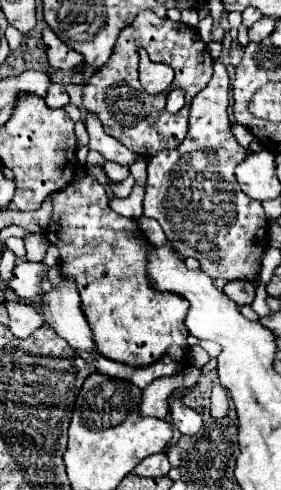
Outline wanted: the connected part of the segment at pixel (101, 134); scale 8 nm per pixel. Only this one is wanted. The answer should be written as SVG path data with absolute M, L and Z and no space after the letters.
M87 114L87 120L85 120L85 128L89 132L89 150L97 150L99 154L105 156L105 160L109 162L117 162L117 164L123 164L123 166L131 166L133 162L137 162L139 158L143 158L145 162L149 162L149 156L139 156L131 150L127 150L123 144L119 144L115 138L107 136L103 126L99 124L99 118L95 114Z

